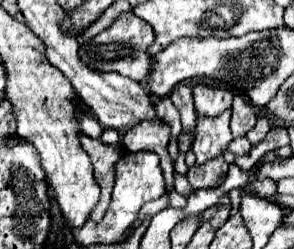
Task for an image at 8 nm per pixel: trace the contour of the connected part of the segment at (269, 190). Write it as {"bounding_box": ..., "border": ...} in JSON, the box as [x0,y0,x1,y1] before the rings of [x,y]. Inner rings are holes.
{"bounding_box":[245,178,277,196],"border":[[[271,178],[255,180],[255,182],[247,184],[245,190],[253,190],[253,192],[257,192],[259,196],[273,196],[273,194],[277,194],[277,182],[271,180]]]}

